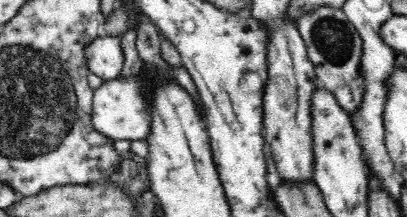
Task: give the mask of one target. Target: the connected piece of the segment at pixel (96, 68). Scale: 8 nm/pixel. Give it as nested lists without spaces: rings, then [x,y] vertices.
[[[101,34],[85,48],[84,52],[91,73],[101,77],[103,81],[121,75],[125,65],[121,37]]]

